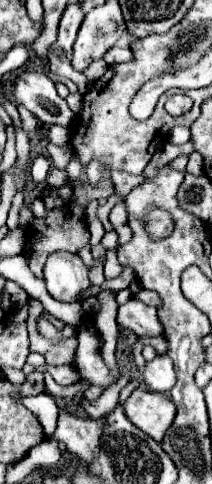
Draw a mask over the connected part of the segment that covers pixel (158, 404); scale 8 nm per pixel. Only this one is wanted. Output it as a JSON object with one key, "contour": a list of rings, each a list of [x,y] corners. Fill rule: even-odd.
{"contour":[[[136,388],[124,402],[124,414],[144,434],[152,436],[156,442],[162,442],[164,432],[172,426],[176,408],[166,394]]]}

